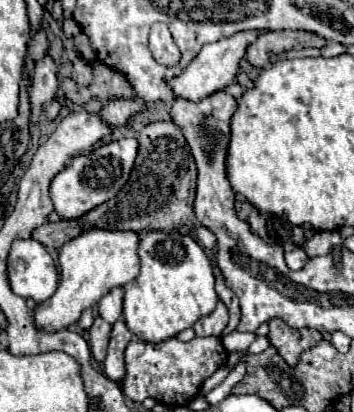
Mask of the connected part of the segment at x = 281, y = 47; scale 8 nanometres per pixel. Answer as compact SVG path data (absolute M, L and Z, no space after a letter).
M268 31L256 37L246 49L246 61L254 67L268 65L276 55L304 47L324 47L326 39L310 31Z

